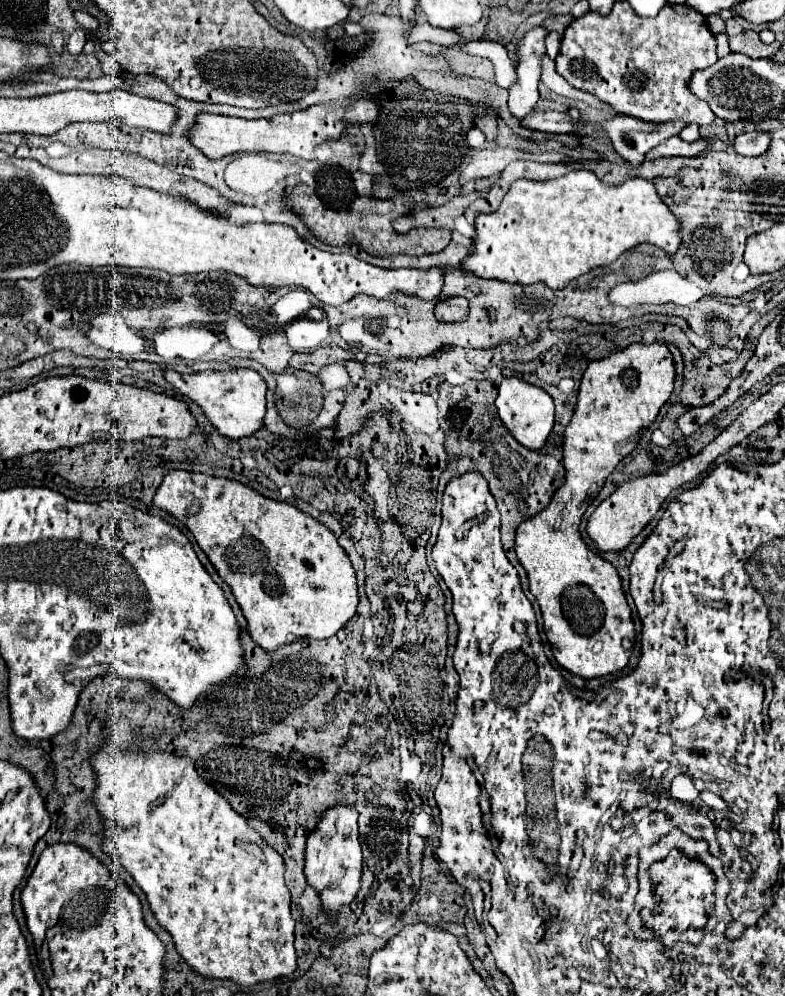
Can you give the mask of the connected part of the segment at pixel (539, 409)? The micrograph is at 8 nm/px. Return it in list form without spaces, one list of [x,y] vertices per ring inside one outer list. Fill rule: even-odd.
[[[504,377],[498,389],[496,409],[498,409],[500,421],[520,445],[528,447],[530,451],[538,451],[544,447],[554,427],[554,403],[552,403],[552,397],[544,389],[516,377]]]

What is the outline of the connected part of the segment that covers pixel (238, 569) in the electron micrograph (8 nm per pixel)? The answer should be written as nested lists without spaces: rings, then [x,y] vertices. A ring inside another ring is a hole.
[[[170,471],[160,483],[152,503],[174,515],[192,531],[194,539],[208,555],[216,573],[224,583],[230,585],[230,591],[234,593],[234,599],[248,621],[248,635],[262,649],[274,651],[280,645],[306,637],[332,637],[356,615],[356,575],[348,555],[326,525],[302,513],[294,505],[266,499],[258,491],[238,481],[192,471]]]

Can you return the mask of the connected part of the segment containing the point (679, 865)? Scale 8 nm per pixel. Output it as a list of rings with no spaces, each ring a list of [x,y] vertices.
[[[670,851],[668,859],[654,862],[649,868],[650,877],[654,882],[655,898],[658,901],[657,912],[644,909],[642,914],[646,928],[655,934],[664,933],[668,929],[702,929],[706,925],[706,909],[714,903],[714,875],[698,863],[696,859],[684,857],[680,851]]]

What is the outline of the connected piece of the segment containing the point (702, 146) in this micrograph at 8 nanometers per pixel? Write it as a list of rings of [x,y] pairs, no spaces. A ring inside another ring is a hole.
[[[670,137],[664,143],[656,145],[646,153],[646,159],[658,159],[658,157],[694,157],[708,149],[708,137],[700,137],[694,143],[686,143],[680,137]]]

